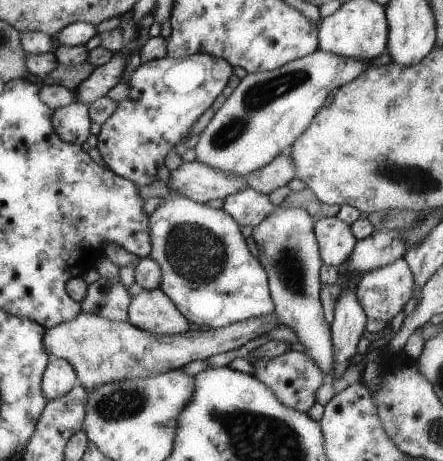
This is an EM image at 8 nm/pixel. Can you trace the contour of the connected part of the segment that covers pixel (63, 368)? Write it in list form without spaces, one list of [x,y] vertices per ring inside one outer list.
[[[52,358],[43,374],[43,394],[48,401],[68,394],[77,385],[77,374],[68,360]]]

